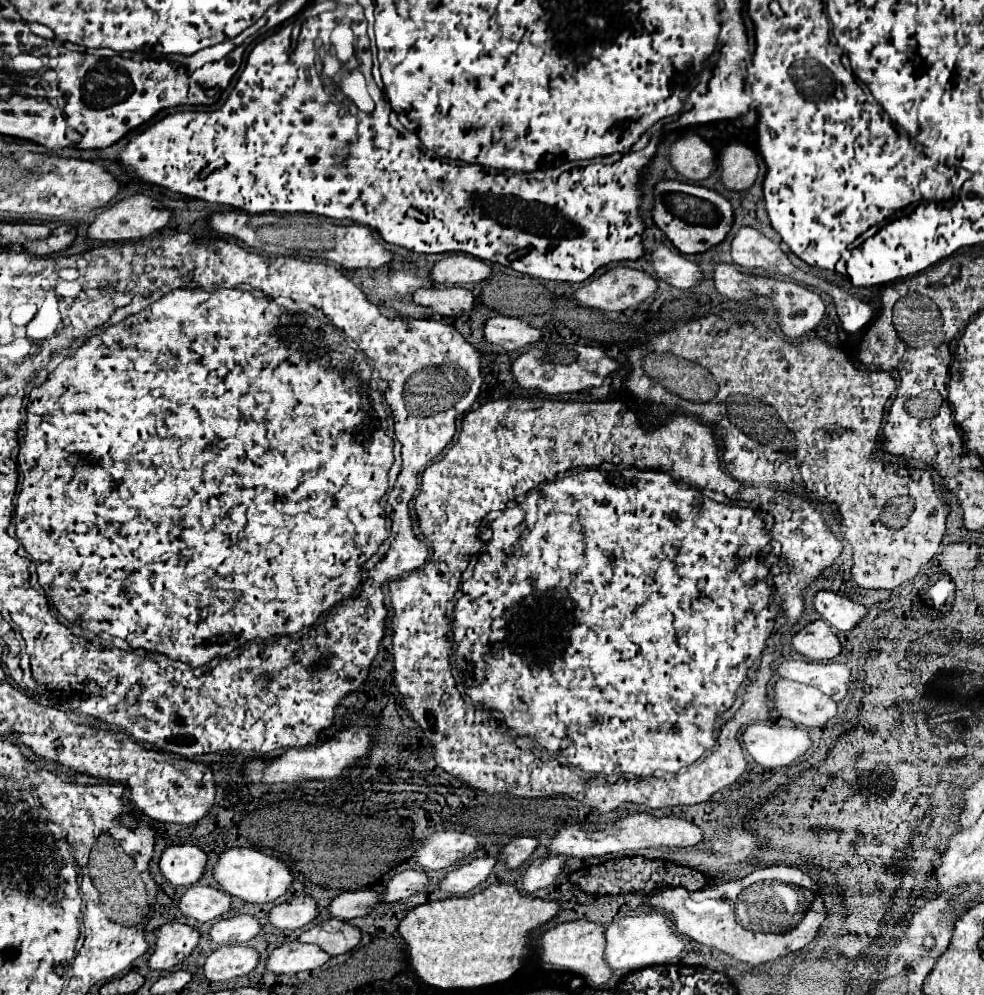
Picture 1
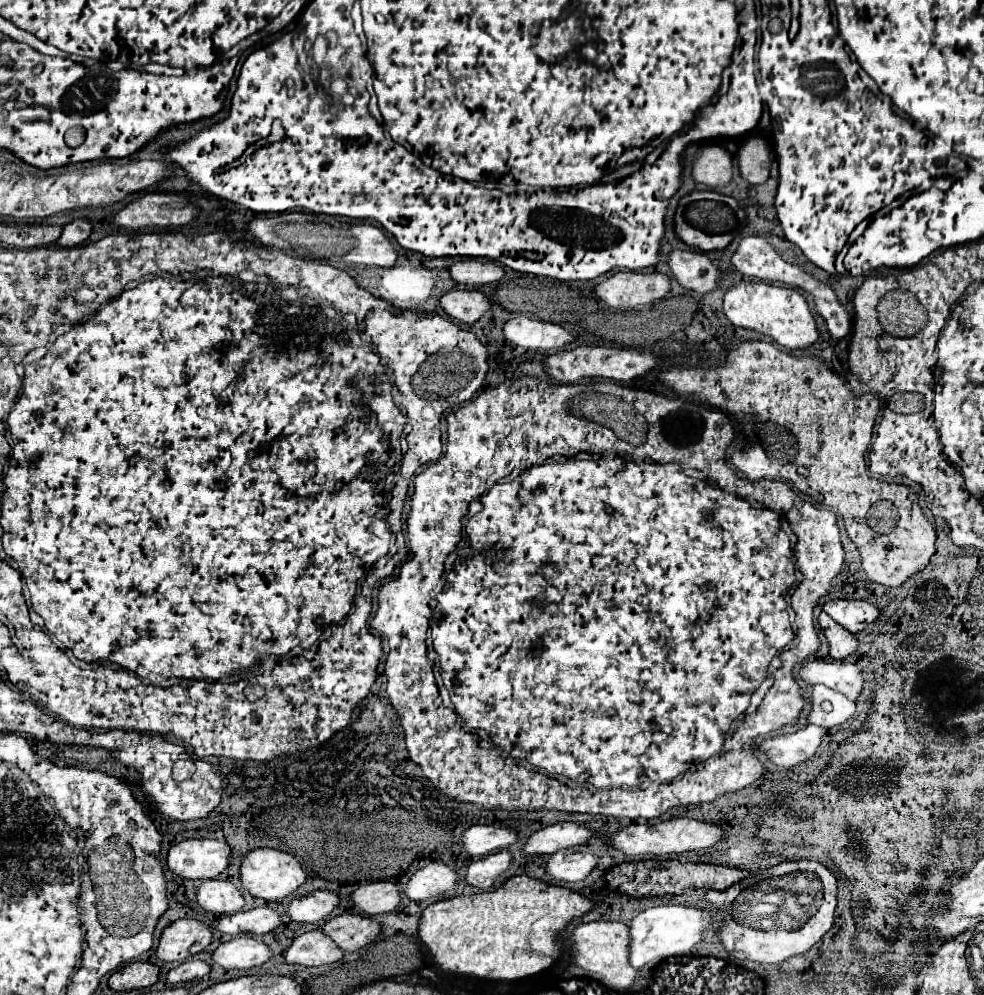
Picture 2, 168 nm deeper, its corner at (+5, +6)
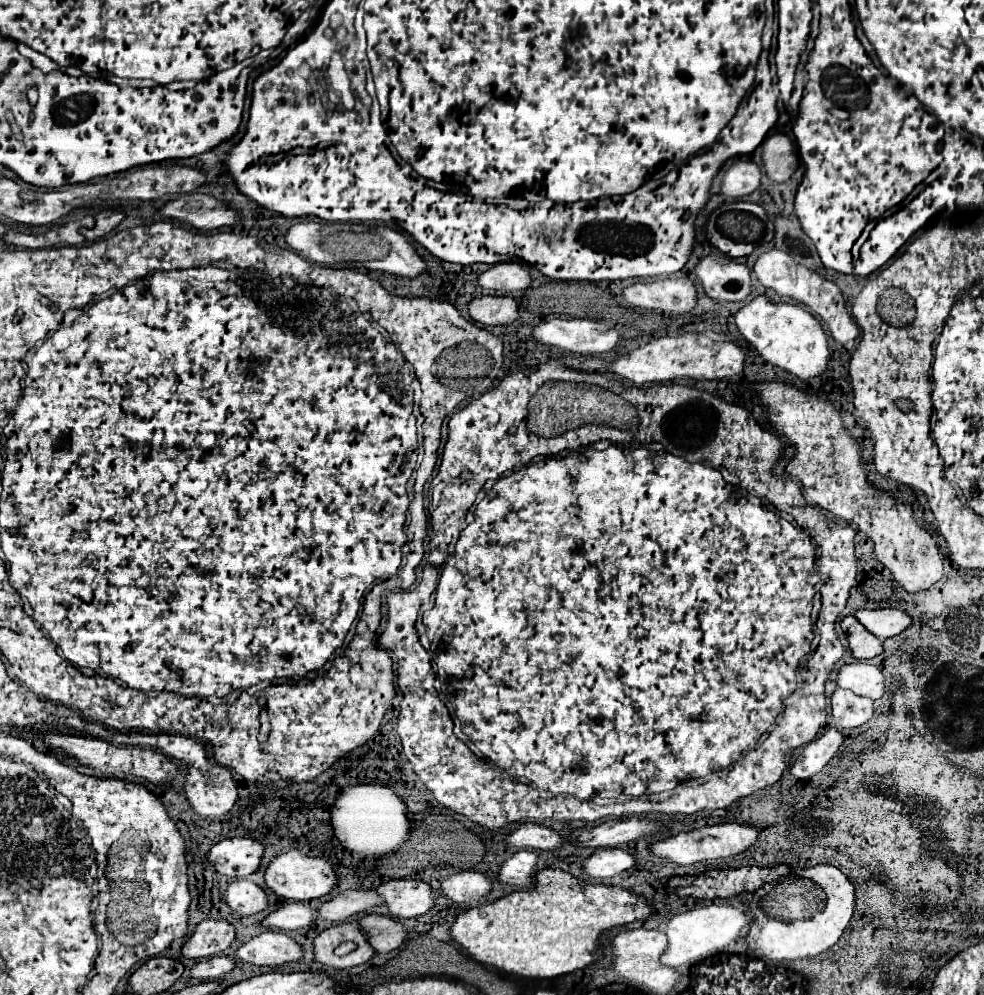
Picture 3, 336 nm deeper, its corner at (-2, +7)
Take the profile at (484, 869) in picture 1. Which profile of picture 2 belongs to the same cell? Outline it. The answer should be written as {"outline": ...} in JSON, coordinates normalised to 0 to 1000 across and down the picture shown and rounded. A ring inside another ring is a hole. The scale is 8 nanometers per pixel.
{"outline":[[[507,855],[507,857],[493,859],[489,863],[481,863],[475,871],[473,885],[481,891],[497,893],[501,885],[505,883],[505,879],[509,879],[517,871],[517,867],[519,867],[519,859],[515,855]]]}

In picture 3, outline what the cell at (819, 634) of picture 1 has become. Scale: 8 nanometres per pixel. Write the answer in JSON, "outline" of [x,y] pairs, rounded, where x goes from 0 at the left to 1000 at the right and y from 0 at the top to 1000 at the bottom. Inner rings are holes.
{"outline":[[[868,619],[858,621],[854,627],[856,627],[856,633],[862,641],[862,647],[864,647],[868,661],[880,663],[880,661],[888,661],[888,659],[898,655],[896,643],[890,641],[888,637],[884,637]]]}

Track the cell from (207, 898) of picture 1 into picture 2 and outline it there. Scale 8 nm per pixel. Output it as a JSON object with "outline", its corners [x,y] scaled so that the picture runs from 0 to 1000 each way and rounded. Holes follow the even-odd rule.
{"outline":[[[225,883],[206,885],[200,891],[198,899],[200,899],[200,908],[204,914],[223,918],[223,920],[245,916],[247,908],[249,908],[245,902],[245,895],[237,887],[225,885]]]}

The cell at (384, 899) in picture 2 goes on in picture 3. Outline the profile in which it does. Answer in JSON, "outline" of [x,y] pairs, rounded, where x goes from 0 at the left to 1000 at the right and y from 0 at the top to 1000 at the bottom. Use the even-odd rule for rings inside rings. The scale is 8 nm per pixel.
{"outline":[[[394,884],[384,890],[384,898],[392,905],[400,923],[423,923],[443,909],[439,890],[425,884]]]}

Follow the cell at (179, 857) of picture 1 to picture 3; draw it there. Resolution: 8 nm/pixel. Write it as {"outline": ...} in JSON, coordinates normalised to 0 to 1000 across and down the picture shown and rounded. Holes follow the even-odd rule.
{"outline":[[[234,842],[222,846],[213,854],[211,864],[224,878],[232,882],[250,882],[264,872],[266,858],[268,858],[266,846],[256,842]]]}

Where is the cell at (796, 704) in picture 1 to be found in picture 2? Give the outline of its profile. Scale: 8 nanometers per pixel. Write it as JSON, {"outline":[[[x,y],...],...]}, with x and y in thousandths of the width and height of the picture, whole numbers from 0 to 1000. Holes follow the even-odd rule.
{"outline":[[[838,688],[824,690],[822,727],[834,729],[834,731],[849,731],[861,725],[867,717],[869,717],[869,707],[863,705],[859,698]]]}

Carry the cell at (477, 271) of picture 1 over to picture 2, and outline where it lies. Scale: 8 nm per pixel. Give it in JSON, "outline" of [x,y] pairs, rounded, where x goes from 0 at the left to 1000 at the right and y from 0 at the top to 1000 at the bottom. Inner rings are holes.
{"outline":[[[473,258],[466,260],[462,264],[458,264],[458,268],[454,270],[458,280],[466,286],[495,286],[495,284],[503,284],[511,278],[511,268],[501,264],[501,262],[491,262],[491,260],[481,260],[481,258]]]}

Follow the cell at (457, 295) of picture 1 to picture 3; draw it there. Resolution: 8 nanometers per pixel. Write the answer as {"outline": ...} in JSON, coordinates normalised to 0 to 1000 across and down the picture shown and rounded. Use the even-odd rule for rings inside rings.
{"outline":[[[488,297],[476,308],[478,320],[492,328],[512,328],[526,320],[526,304],[516,297]]]}

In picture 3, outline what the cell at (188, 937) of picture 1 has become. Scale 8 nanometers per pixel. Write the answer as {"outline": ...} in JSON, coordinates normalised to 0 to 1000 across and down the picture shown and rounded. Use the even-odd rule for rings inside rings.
{"outline":[[[207,925],[185,953],[187,963],[205,965],[228,957],[240,943],[240,935],[230,925]]]}

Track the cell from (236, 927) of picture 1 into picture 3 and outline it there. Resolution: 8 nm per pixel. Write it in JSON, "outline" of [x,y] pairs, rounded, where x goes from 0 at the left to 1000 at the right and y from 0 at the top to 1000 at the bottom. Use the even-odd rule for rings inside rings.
{"outline":[[[297,907],[289,909],[289,913],[278,915],[270,925],[266,925],[266,931],[272,935],[303,935],[303,933],[313,933],[321,925],[321,917],[313,909]]]}

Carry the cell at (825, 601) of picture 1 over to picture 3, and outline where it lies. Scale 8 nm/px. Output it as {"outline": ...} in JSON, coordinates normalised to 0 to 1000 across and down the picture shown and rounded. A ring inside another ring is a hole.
{"outline":[[[896,611],[896,613],[872,613],[870,623],[882,631],[888,639],[894,643],[900,643],[904,639],[913,639],[921,631],[927,629],[927,621],[913,611]]]}

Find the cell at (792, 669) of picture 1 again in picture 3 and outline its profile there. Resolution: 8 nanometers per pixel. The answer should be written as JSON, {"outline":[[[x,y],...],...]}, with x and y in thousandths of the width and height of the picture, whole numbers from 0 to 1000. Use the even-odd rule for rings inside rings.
{"outline":[[[882,665],[860,667],[852,675],[852,689],[864,691],[870,697],[892,704],[898,697],[898,677],[892,669]]]}

